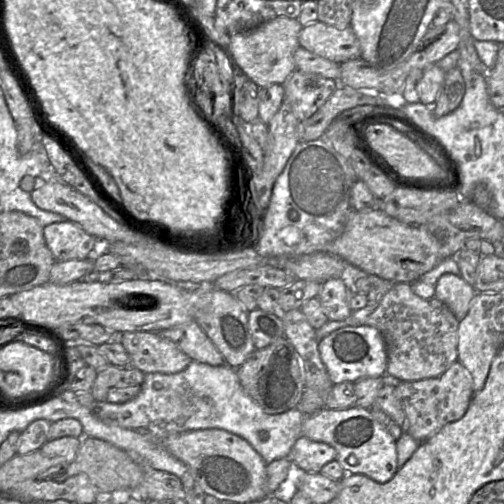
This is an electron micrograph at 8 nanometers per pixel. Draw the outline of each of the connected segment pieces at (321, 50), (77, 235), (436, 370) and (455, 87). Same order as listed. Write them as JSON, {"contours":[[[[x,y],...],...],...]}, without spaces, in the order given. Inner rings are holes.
{"contours":[[[[316,21],[301,29],[298,41],[300,47],[337,63],[359,58],[361,55],[359,41],[350,26],[338,29]]],[[[69,220],[44,226],[43,236],[56,261],[92,257],[101,246],[100,240]]],[[[395,283],[383,296],[378,308],[363,321],[362,325],[375,327],[383,334],[388,354],[386,374],[401,381],[416,381],[438,377],[458,360],[459,320],[436,297],[423,299],[417,296],[412,291],[410,283]]],[[[455,67],[446,72],[445,81],[441,87],[433,114],[440,118],[454,111],[461,103],[465,92],[462,71]]]]}

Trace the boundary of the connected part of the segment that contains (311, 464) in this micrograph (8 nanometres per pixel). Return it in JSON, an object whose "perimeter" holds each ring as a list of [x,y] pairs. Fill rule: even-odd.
{"perimeter":[[[301,435],[289,458],[295,468],[306,473],[319,473],[324,465],[337,460],[337,455],[336,449],[332,446]]]}

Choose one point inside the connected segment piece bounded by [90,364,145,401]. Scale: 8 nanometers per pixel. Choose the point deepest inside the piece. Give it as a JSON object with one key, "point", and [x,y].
{"point":[112,376]}

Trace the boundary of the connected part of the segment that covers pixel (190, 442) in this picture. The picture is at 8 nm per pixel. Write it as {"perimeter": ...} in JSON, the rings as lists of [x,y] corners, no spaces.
{"perimeter":[[[223,429],[193,430],[169,435],[164,448],[187,465],[207,497],[215,502],[249,503],[267,494],[267,464],[242,437]]]}

